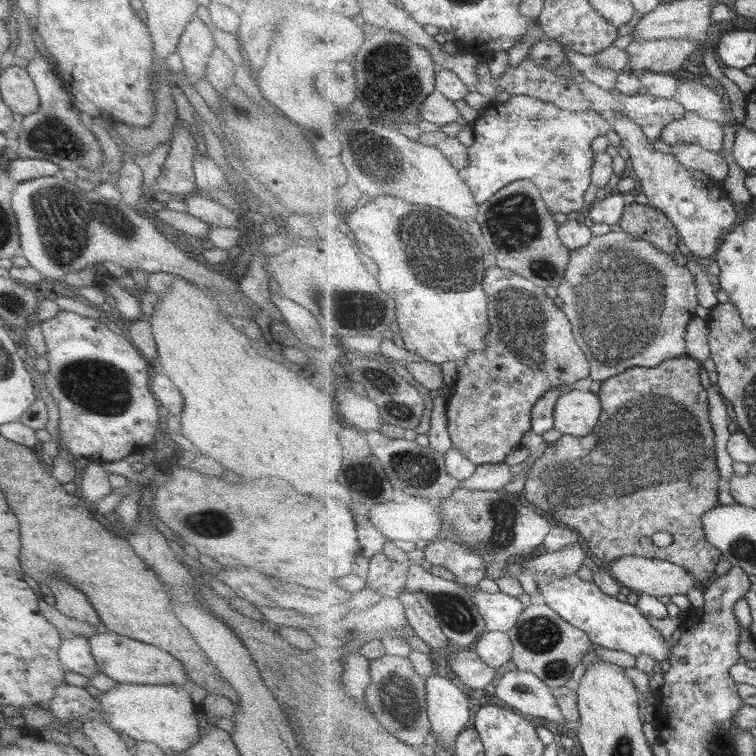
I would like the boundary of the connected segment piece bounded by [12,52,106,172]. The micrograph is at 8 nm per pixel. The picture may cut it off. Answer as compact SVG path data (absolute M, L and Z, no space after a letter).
M41 55L27 61L26 71L36 88L39 108L35 113L22 116L21 130L17 135L17 144L13 154L21 158L47 159L63 169L84 167L89 172L99 169L105 163L103 150L95 135L83 125L79 115L72 111L70 91L53 74L49 62Z

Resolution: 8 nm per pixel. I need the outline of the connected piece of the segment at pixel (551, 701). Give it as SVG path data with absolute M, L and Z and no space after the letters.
M516 668L502 673L494 692L500 700L527 718L541 717L560 726L566 722L552 688L532 672Z

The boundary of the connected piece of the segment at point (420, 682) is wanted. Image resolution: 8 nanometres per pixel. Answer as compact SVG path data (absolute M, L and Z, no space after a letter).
M385 655L371 661L371 677L373 682L365 690L365 703L379 722L401 742L415 747L429 744L433 729L428 713L427 678L417 674L411 659Z

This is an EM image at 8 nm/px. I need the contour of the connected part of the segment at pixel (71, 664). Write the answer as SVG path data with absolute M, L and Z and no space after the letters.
M81 635L62 639L58 648L58 658L65 671L81 674L88 679L99 673L95 659L89 652L89 643Z

